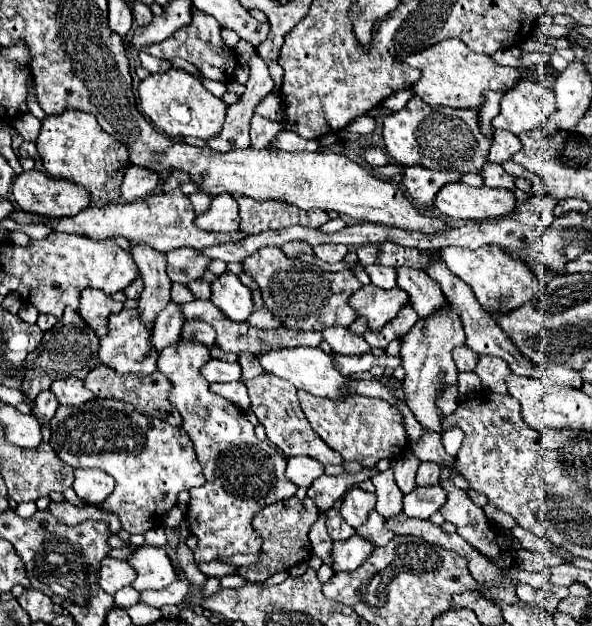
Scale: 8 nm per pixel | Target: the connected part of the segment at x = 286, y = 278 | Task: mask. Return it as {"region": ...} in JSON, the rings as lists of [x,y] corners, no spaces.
{"region":[[[262,247],[244,259],[242,265],[258,283],[266,309],[274,317],[294,319],[294,329],[322,331],[326,327],[350,327],[358,317],[348,305],[348,297],[362,287],[352,271],[322,271],[300,259],[290,259],[280,247]]]}

